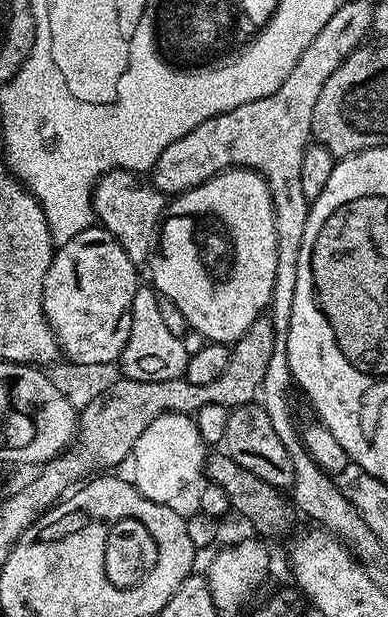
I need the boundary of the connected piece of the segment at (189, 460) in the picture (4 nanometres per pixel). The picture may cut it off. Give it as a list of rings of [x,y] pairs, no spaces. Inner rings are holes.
[[[162,413],[145,427],[134,444],[131,456],[132,484],[141,492],[143,498],[151,502],[174,504],[198,478],[202,478],[206,456],[207,447],[190,414]]]

